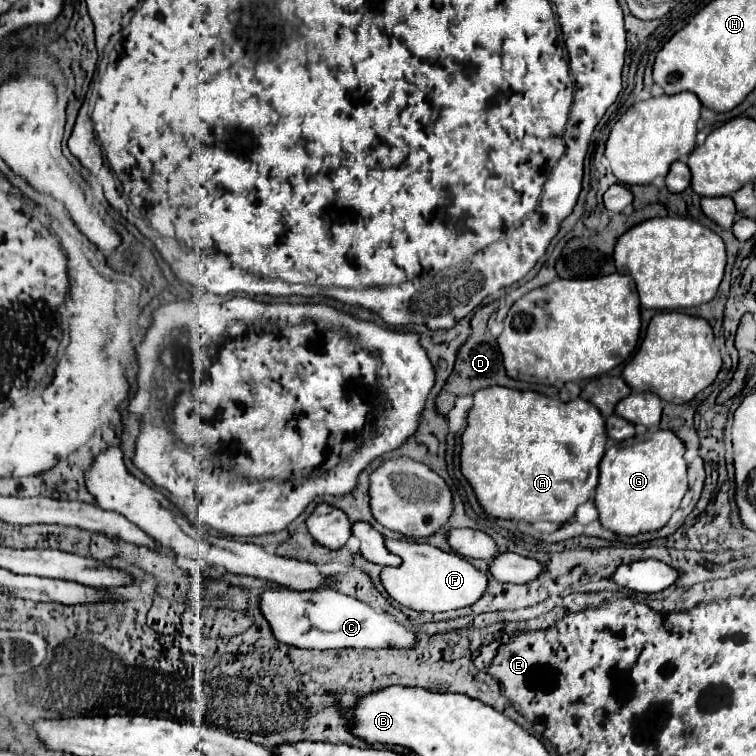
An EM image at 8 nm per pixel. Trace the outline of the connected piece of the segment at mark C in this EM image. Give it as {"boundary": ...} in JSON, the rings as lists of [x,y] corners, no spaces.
{"boundary":[[[267,590],[259,598],[259,608],[271,626],[275,640],[303,650],[341,650],[341,648],[407,648],[415,644],[415,634],[397,624],[393,616],[375,612],[357,598],[337,590],[291,592]]]}

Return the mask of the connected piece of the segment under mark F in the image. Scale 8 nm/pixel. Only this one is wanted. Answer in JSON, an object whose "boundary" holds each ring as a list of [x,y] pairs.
{"boundary":[[[385,538],[387,550],[401,556],[403,564],[397,568],[383,568],[381,582],[389,596],[417,612],[449,612],[475,604],[487,588],[487,576],[469,564],[465,558],[453,552],[443,552],[429,544],[407,542],[407,540],[389,540]]]}

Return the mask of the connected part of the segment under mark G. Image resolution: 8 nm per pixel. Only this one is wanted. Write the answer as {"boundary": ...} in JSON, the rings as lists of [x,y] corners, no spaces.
{"boundary":[[[657,430],[641,442],[621,442],[611,446],[601,460],[599,486],[595,492],[595,506],[599,510],[601,524],[621,536],[637,536],[641,532],[653,532],[663,528],[673,512],[679,508],[687,492],[687,464],[683,460],[683,454],[685,444],[669,430]]]}

